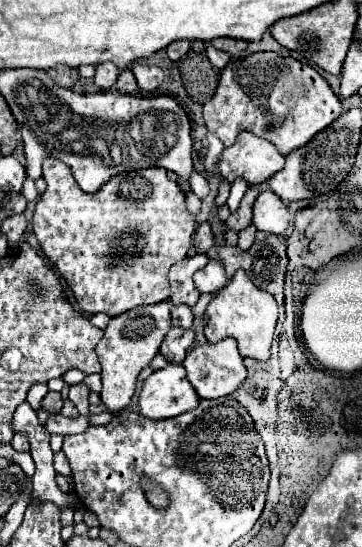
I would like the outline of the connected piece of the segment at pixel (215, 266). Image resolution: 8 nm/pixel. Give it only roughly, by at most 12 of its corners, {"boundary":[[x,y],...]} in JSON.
{"boundary":[[218,258],[194,274],[200,292],[218,292],[226,284],[226,272]]}

